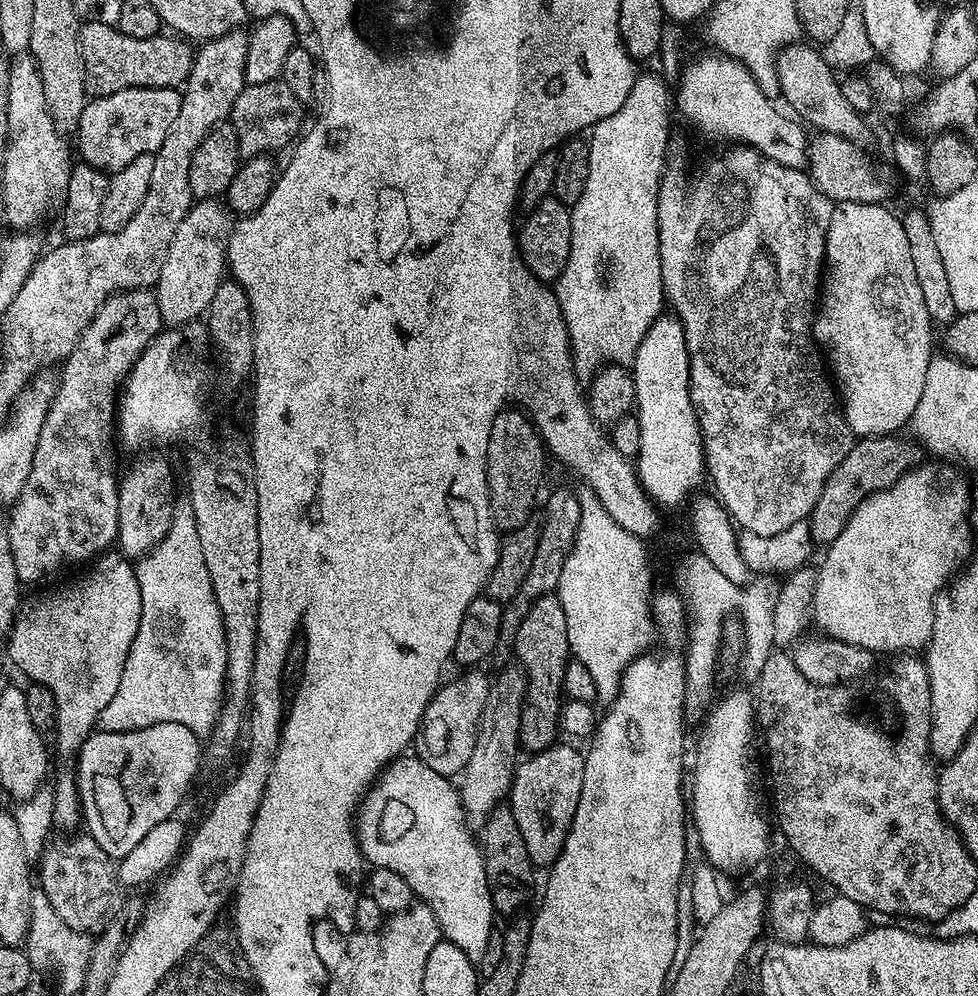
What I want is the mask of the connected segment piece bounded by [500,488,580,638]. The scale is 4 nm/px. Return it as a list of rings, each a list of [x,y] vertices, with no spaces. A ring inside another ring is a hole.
[[[560,488],[548,500],[548,509],[544,512],[544,520],[540,524],[540,537],[538,538],[538,554],[534,554],[534,566],[530,566],[530,574],[526,574],[526,582],[520,587],[520,595],[516,597],[515,606],[503,609],[500,622],[500,636],[506,638],[515,637],[518,626],[522,622],[525,609],[532,601],[542,595],[551,593],[558,586],[562,578],[562,566],[564,558],[572,548],[572,543],[578,530],[580,521],[580,498],[575,491],[567,492]],[[512,607],[520,608],[512,608]]]

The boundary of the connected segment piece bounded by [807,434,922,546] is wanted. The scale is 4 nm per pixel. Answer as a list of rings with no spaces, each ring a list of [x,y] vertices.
[[[899,435],[865,436],[853,443],[850,454],[834,466],[830,478],[822,486],[822,494],[818,494],[818,502],[814,502],[814,510],[808,515],[808,529],[812,535],[812,543],[816,546],[827,546],[842,534],[846,522],[851,520],[854,510],[867,496],[889,488],[902,474],[910,468],[917,467],[921,459],[921,445],[911,439],[900,441]]]

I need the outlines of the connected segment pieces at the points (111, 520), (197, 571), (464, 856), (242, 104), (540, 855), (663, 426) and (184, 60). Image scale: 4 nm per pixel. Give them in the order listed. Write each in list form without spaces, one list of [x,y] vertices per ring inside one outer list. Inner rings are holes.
[[[126,288],[123,292],[113,292],[112,295],[106,298],[106,302],[102,302],[102,306],[94,314],[94,318],[90,318],[90,322],[86,326],[86,330],[82,330],[74,350],[67,360],[63,361],[58,372],[58,383],[52,405],[46,414],[46,420],[42,422],[42,432],[38,434],[38,446],[34,450],[34,462],[30,466],[26,486],[22,486],[15,504],[11,505],[12,517],[6,521],[8,537],[10,538],[10,554],[14,556],[14,570],[18,570],[18,578],[22,582],[40,580],[43,576],[52,576],[55,572],[62,571],[67,564],[80,564],[83,560],[93,561],[117,543],[120,486],[118,472],[116,476],[116,452],[112,449],[112,440],[114,444],[114,433],[118,428],[116,421],[118,416],[118,393],[121,391],[124,381],[128,379],[128,373],[131,372],[140,355],[148,349],[148,344],[160,331],[162,331],[162,321],[155,291],[147,288]]]
[[[187,502],[177,503],[166,538],[162,538],[154,550],[139,557],[134,567],[142,590],[142,618],[122,670],[122,682],[118,682],[114,698],[100,711],[99,727],[106,732],[121,732],[154,726],[158,722],[182,722],[195,736],[207,738],[224,703],[224,682],[228,679],[226,638],[206,570],[206,558],[202,558],[194,510]]]
[[[405,754],[397,756],[391,764],[385,767],[372,782],[372,787],[364,793],[364,799],[360,801],[354,813],[354,831],[356,833],[356,842],[360,845],[360,855],[365,861],[369,860],[372,868],[385,868],[392,870],[394,874],[398,874],[401,878],[406,878],[406,886],[412,888],[413,897],[428,907],[434,914],[434,918],[438,922],[443,939],[450,941],[454,946],[458,946],[458,950],[462,950],[462,954],[466,954],[466,958],[470,958],[473,962],[482,958],[482,954],[486,952],[486,942],[488,942],[489,934],[494,930],[492,924],[492,916],[494,917],[494,909],[491,902],[491,892],[487,884],[486,872],[483,870],[483,854],[481,845],[478,843],[477,837],[466,827],[464,822],[464,808],[460,804],[460,793],[457,785],[451,779],[442,774],[430,770],[430,766],[426,766],[414,754]]]
[[[281,79],[245,84],[234,102],[230,117],[230,123],[236,129],[236,145],[241,157],[272,154],[275,148],[287,149],[301,135],[304,108],[302,101],[294,98],[290,86],[286,86]]]
[[[557,742],[544,752],[529,755],[525,764],[524,761],[517,763],[512,777],[510,805],[526,850],[529,851],[529,858],[536,866],[551,866],[556,861],[566,842],[574,810],[578,810],[586,756],[581,749],[579,752],[571,748],[576,746],[568,744]]]
[[[661,314],[658,319],[650,326],[650,330],[646,334],[646,338],[641,342],[636,355],[630,364],[632,381],[636,383],[636,406],[634,409],[634,415],[639,420],[642,426],[642,446],[640,447],[640,453],[634,457],[634,463],[636,466],[636,472],[640,476],[642,486],[648,491],[648,495],[656,501],[657,505],[663,506],[665,509],[672,508],[675,504],[680,504],[684,499],[689,499],[688,491],[691,488],[696,488],[700,484],[700,479],[705,479],[706,476],[706,463],[704,460],[704,439],[700,433],[700,423],[696,417],[696,407],[692,401],[692,387],[690,386],[690,358],[688,357],[688,346],[686,344],[686,338],[684,337],[684,328],[681,326],[679,320],[675,318],[669,318],[667,315]]]
[[[91,20],[80,26],[80,53],[84,59],[86,92],[89,97],[114,94],[127,88],[179,89],[188,80],[194,59],[194,48],[189,41],[172,34],[130,38],[130,34],[122,34],[111,23],[108,25],[100,20]]]

